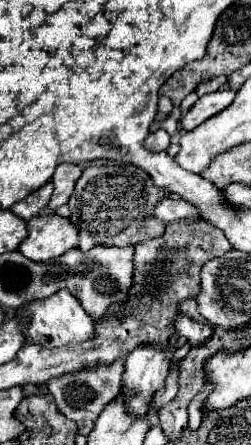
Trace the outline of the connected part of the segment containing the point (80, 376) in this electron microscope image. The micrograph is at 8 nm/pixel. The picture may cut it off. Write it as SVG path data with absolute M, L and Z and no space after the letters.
M125 357L115 359L115 363L109 365L95 365L91 369L81 369L69 375L61 375L55 379L49 379L45 383L47 391L53 395L57 409L71 421L81 423L81 421L95 421L99 417L99 413L103 411L103 407L107 403L111 403L119 391L121 391L121 377L125 371Z

